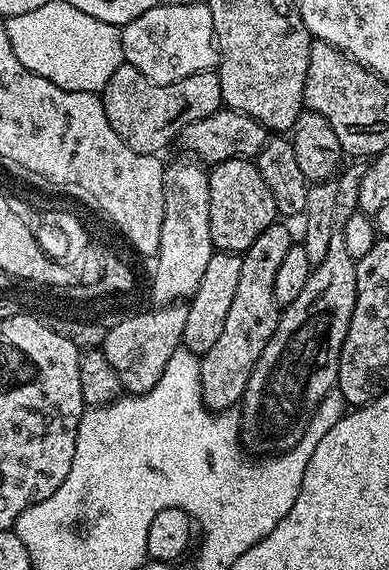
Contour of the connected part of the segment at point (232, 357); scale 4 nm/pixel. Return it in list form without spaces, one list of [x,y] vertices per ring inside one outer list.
[[[276,222],[267,226],[241,256],[243,270],[239,273],[239,286],[235,289],[235,299],[227,313],[223,334],[219,334],[215,346],[211,346],[211,350],[200,357],[201,400],[214,413],[240,405],[251,378],[251,370],[255,370],[259,354],[263,354],[267,342],[277,329],[279,305],[275,302],[275,273],[279,271],[287,250],[291,250],[295,243],[295,236],[281,224]]]

